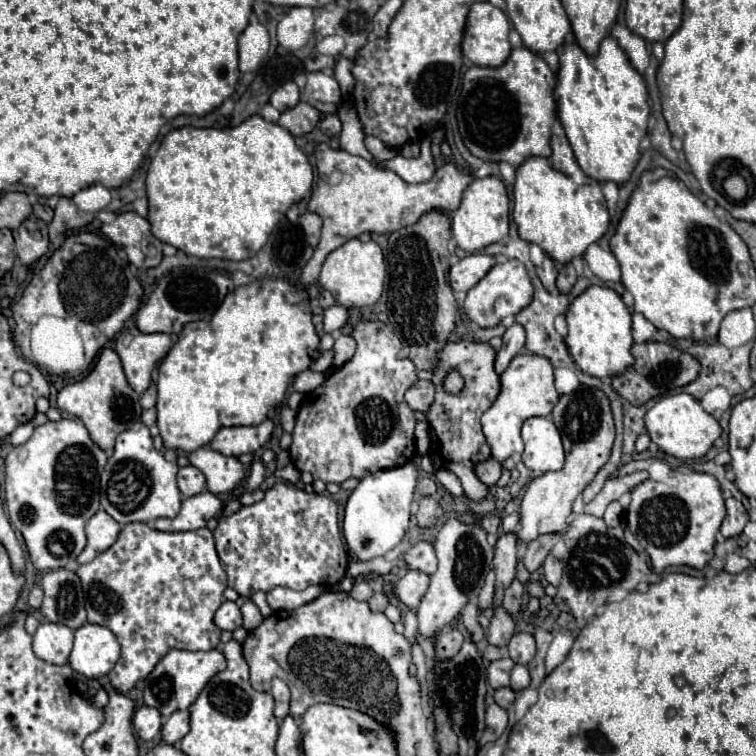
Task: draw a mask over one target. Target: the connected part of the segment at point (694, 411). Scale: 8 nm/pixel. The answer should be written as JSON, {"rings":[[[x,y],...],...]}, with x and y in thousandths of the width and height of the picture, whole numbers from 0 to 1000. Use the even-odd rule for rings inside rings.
{"rings":[[[896,520],[872,528],[853,549],[853,565],[861,578],[861,583],[877,594],[880,599],[896,604],[896,607],[922,607],[930,604],[946,581],[954,575],[954,565],[948,554],[943,554],[919,525],[911,520]]]}

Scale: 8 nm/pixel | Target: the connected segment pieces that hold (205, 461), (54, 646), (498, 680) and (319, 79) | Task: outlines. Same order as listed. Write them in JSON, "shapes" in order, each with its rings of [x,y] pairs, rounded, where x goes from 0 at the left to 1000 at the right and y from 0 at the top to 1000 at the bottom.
{"shapes":[[[[266,591],[247,599],[247,607],[271,628],[274,647],[279,652],[308,649],[324,634],[324,618],[313,610],[313,604],[298,604],[282,594]]],[[[60,821],[44,840],[44,861],[62,877],[83,880],[97,856],[97,832],[81,824]]],[[[665,869],[665,872],[657,872],[647,880],[644,885],[644,898],[647,898],[647,906],[652,911],[660,911],[660,909],[671,909],[673,906],[673,893],[676,893],[676,885],[679,885],[679,874],[673,869]]],[[[419,94],[406,99],[406,112],[401,118],[398,131],[433,152],[446,147],[446,139],[451,134],[451,120],[440,102]]]]}

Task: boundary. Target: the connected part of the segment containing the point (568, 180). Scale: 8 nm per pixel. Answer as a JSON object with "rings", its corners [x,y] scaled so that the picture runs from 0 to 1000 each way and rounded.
{"rings":[[[729,181],[729,200],[729,208],[697,208],[684,221],[679,290],[689,316],[710,321],[726,340],[750,348],[798,313],[806,300],[806,279],[795,242],[769,226],[753,187],[747,181]]]}

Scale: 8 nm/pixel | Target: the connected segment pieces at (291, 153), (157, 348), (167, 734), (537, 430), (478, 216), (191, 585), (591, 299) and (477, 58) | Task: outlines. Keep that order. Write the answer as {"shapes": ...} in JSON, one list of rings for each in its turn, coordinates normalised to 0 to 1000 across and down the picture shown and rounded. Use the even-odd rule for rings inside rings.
{"shapes":[[[[332,152],[329,157],[324,157],[319,165],[313,168],[298,168],[298,171],[287,171],[287,168],[271,168],[271,171],[261,171],[261,168],[237,168],[224,173],[216,187],[213,194],[208,197],[208,205],[200,210],[197,226],[194,226],[194,263],[197,263],[197,295],[200,295],[200,308],[216,319],[224,321],[229,327],[234,327],[237,332],[247,335],[247,337],[258,337],[266,343],[279,343],[279,340],[290,340],[290,343],[306,343],[306,345],[324,345],[335,337],[340,337],[340,332],[351,324],[356,308],[361,306],[361,300],[369,295],[369,290],[380,282],[380,276],[398,266],[409,250],[414,245],[414,224],[406,213],[406,208],[398,202],[398,197],[390,192],[388,179],[374,171],[366,163],[356,163],[351,160],[345,152]]],[[[181,433],[163,435],[152,448],[152,464],[160,472],[171,509],[189,522],[200,509],[205,480],[218,472],[226,459],[221,440],[187,440]]],[[[234,940],[218,951],[218,959],[213,964],[216,980],[231,985],[250,970],[250,940]]],[[[702,552],[692,560],[689,578],[694,586],[692,612],[705,628],[739,623],[747,610],[742,575],[726,552]]],[[[660,234],[626,237],[610,263],[607,276],[597,287],[597,308],[604,324],[620,335],[634,332],[649,321],[663,319],[673,308],[673,261],[665,239]]],[[[171,692],[160,700],[157,713],[142,729],[131,731],[120,745],[104,747],[102,761],[112,782],[115,821],[144,829],[160,853],[160,869],[144,890],[144,901],[157,917],[171,917],[181,901],[189,901],[208,874],[229,856],[276,861],[292,853],[292,832],[287,832],[282,816],[298,795],[295,782],[300,776],[300,761],[284,729],[282,705],[274,697],[221,705],[208,702],[194,692]]],[[[782,377],[769,390],[763,390],[750,409],[750,430],[753,440],[747,446],[747,454],[758,478],[771,493],[784,499],[808,499],[824,493],[832,483],[837,483],[832,464],[837,456],[835,414],[811,382]]],[[[644,1],[626,4],[612,41],[610,70],[636,89],[665,86],[676,70],[671,20]]]]}

